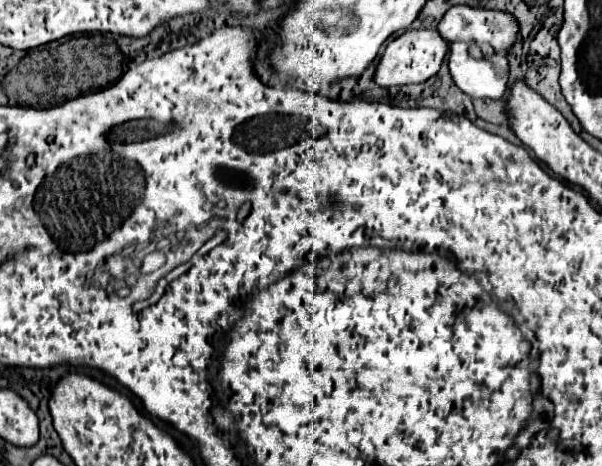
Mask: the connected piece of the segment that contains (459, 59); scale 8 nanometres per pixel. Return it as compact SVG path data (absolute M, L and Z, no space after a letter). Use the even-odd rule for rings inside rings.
M476 41L450 43L448 69L454 83L462 93L472 97L504 95L508 91L508 61L504 55L496 55L486 43L476 43L482 51L482 59L474 59L468 49Z

